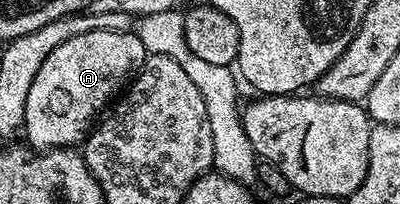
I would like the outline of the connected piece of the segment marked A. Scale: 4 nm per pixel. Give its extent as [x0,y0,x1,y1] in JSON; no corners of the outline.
[23,30,147,149]

